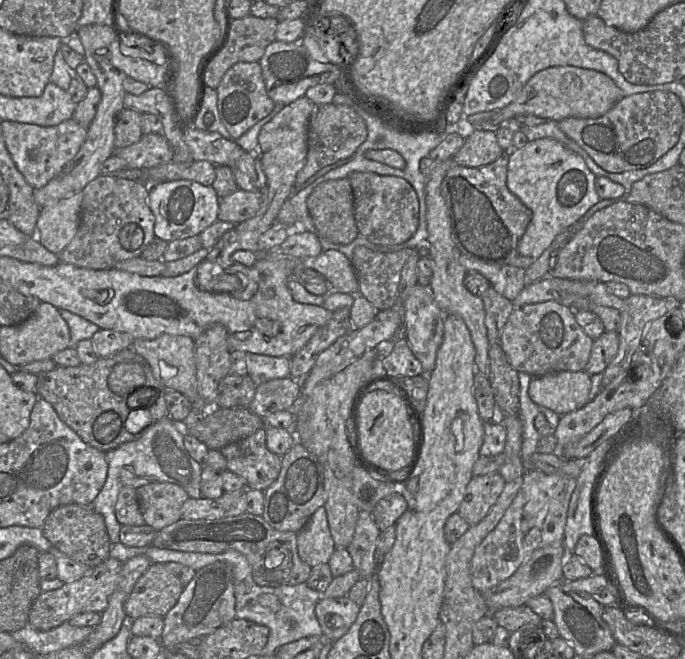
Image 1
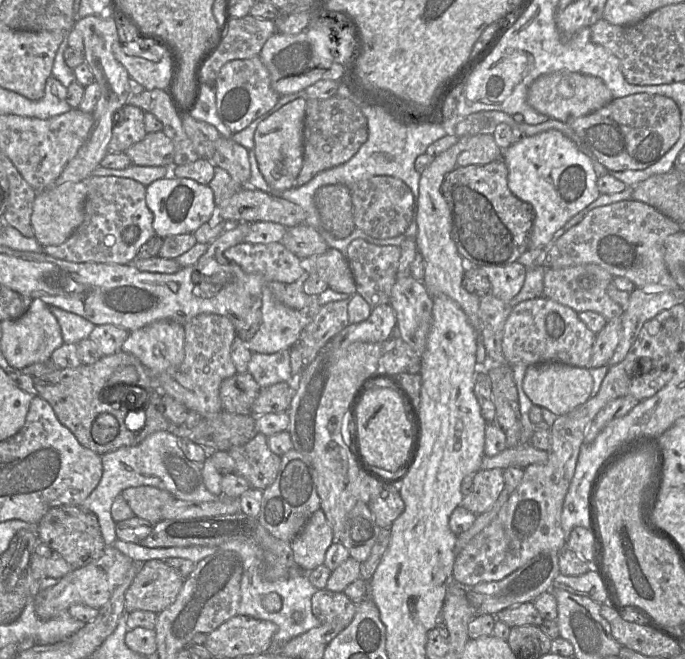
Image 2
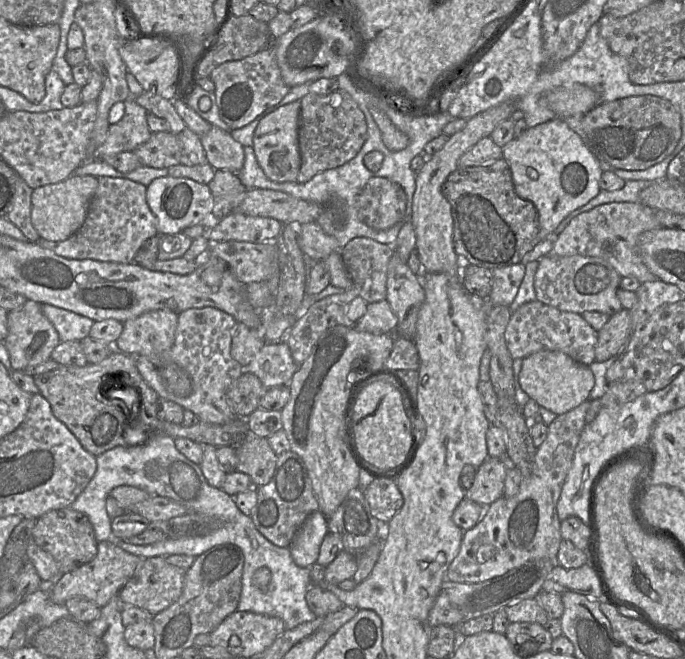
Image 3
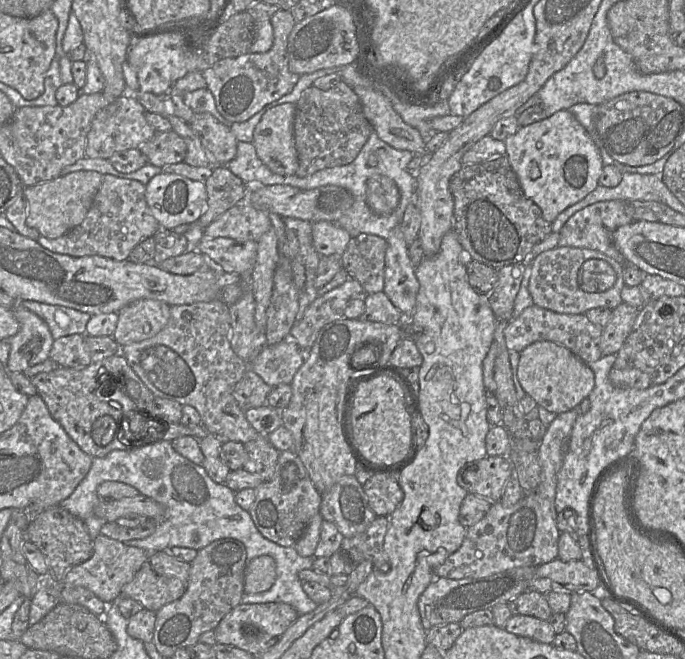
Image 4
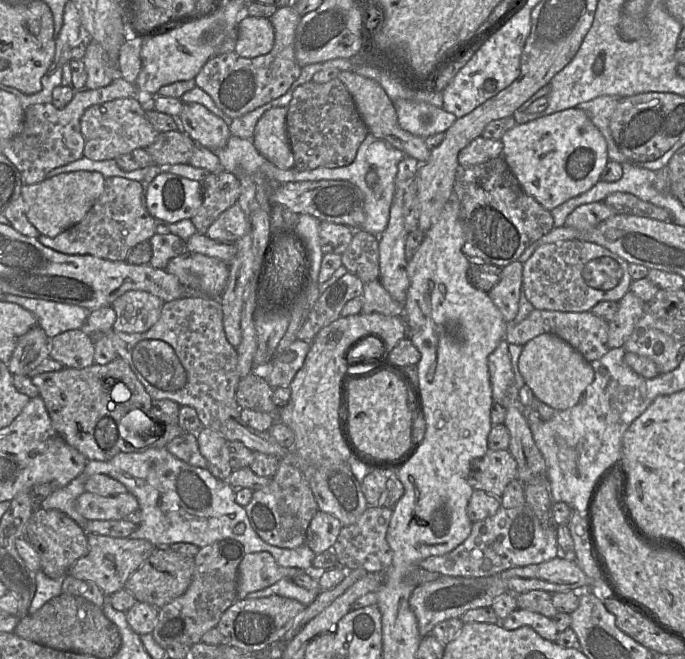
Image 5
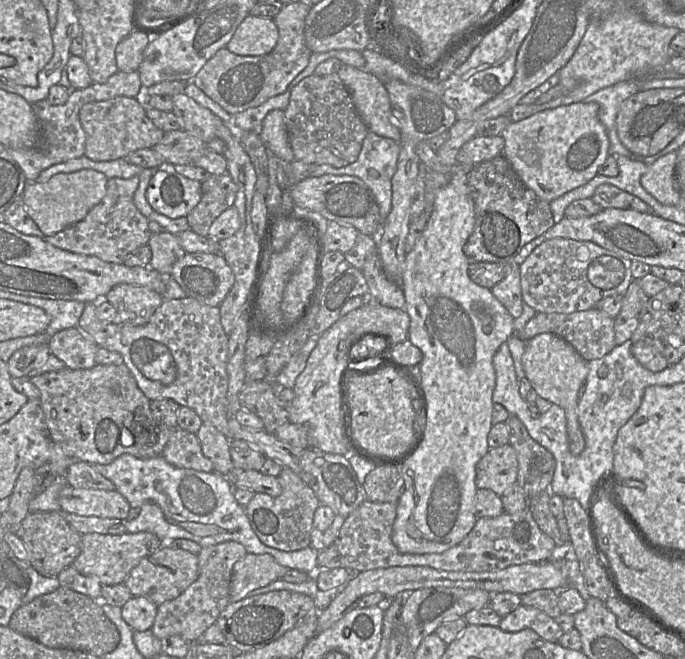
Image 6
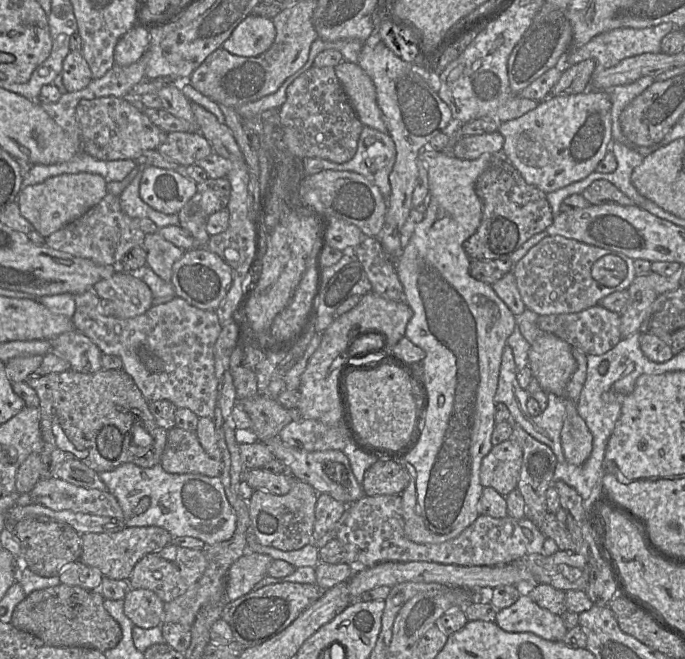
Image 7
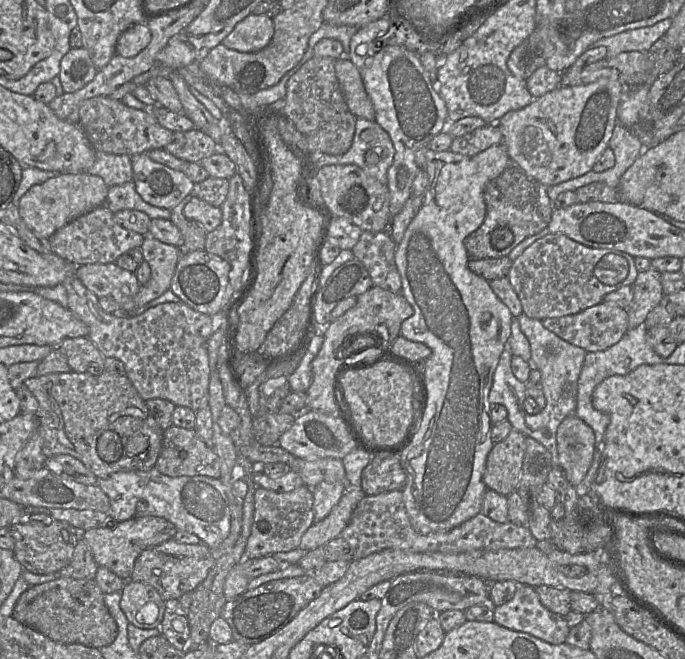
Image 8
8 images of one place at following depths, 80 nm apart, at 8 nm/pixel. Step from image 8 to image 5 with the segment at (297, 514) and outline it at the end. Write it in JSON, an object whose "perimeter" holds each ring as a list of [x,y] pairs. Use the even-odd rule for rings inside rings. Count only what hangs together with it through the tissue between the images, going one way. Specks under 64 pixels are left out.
{"perimeter":[[[280,461],[270,484],[253,490],[252,499],[245,510],[252,528],[265,542],[281,548],[297,548],[305,545],[306,532],[319,508],[302,472],[291,464]]]}

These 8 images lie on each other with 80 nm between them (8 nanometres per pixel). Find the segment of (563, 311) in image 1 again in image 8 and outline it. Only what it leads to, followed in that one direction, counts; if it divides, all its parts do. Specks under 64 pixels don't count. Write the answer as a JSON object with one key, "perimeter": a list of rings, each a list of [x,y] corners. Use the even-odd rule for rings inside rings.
{"perimeter":[[[602,301],[577,314],[561,317],[545,318],[542,324],[567,342],[583,348],[586,352],[603,351],[616,344],[628,328],[628,312],[626,309]]]}

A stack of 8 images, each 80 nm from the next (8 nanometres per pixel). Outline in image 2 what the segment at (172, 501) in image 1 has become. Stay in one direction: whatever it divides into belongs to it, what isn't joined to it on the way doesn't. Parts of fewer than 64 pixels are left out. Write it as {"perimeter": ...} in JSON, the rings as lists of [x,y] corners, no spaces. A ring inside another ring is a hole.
{"perimeter":[[[153,486],[126,488],[121,492],[121,496],[136,516],[153,525],[164,520],[164,507],[175,499],[169,492]]]}

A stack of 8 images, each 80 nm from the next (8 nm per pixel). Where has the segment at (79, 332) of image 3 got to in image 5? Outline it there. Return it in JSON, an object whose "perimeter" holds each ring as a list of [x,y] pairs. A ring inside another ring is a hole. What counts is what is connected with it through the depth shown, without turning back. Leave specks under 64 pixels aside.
{"perimeter":[[[4,294],[4,301],[30,311],[50,339],[69,330],[83,329],[90,314],[81,306],[12,294]]]}

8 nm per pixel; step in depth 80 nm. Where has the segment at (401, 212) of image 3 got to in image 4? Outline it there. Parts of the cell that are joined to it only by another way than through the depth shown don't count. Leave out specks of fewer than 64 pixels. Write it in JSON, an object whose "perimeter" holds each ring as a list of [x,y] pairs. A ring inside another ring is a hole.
{"perimeter":[[[374,175],[366,182],[366,202],[376,215],[389,215],[400,201],[398,188],[393,180]]]}

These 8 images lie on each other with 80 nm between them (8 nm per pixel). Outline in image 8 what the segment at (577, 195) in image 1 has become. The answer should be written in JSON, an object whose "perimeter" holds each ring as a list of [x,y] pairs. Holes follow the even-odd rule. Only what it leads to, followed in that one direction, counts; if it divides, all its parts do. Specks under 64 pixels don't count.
{"perimeter":[[[602,78],[588,84],[560,85],[524,108],[507,112],[497,126],[512,164],[546,187],[591,171],[608,147],[621,95],[620,82]]]}

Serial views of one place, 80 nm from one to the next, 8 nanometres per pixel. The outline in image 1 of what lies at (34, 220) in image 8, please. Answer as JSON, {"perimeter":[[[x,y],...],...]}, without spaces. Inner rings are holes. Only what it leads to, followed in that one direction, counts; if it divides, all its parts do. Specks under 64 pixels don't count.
{"perimeter":[[[82,192],[40,209],[35,233],[39,243],[54,254],[61,253],[78,231]]]}

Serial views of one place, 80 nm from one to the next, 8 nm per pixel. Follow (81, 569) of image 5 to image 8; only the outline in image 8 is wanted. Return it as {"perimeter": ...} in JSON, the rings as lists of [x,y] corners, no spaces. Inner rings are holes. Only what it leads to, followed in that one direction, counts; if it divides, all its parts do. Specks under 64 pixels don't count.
{"perimeter":[[[136,515],[115,526],[89,529],[80,536],[90,547],[98,566],[110,569],[123,580],[129,580],[138,556],[147,548],[175,538],[177,531],[176,526],[163,517]]]}

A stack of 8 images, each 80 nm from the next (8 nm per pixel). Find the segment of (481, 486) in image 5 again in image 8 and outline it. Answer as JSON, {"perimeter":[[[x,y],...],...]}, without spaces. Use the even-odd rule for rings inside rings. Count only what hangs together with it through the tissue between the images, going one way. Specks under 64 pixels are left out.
{"perimeter":[[[513,428],[504,440],[493,445],[487,455],[483,474],[487,489],[505,496],[517,489],[525,452],[525,436]]]}

